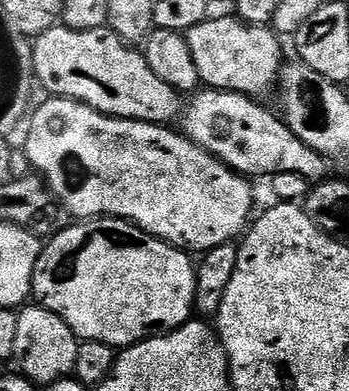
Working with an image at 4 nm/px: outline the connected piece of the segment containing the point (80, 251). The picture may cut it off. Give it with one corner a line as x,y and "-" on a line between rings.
103,215
70,224
74,225
60,230
43,244
34,272
32,297
37,304
60,315
79,339
108,343
115,351
121,351
155,335
169,333
191,320
198,274
189,252
145,233
140,226
120,217

